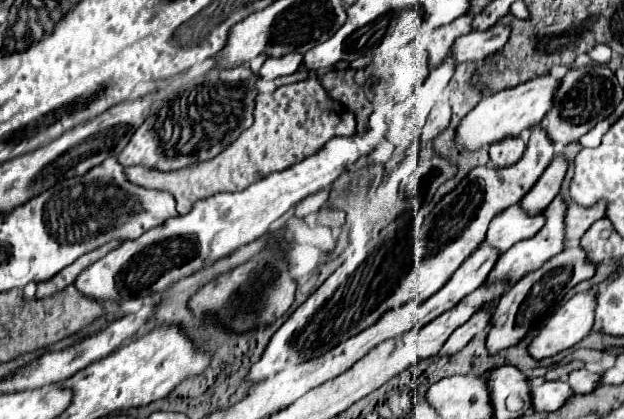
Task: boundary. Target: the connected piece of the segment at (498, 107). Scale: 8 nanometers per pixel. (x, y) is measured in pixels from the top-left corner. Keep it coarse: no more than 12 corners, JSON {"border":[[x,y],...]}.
{"border":[[550,74],[486,96],[456,130],[460,150],[540,124],[560,80]]}

